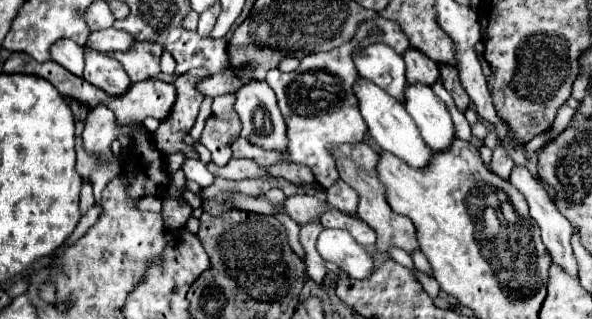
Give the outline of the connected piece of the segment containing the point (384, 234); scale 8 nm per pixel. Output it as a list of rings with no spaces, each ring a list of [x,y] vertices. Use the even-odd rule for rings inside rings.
[[[364,142],[340,144],[336,148],[328,148],[328,152],[336,160],[336,168],[338,168],[340,178],[344,182],[348,182],[348,186],[352,186],[358,192],[360,200],[358,200],[358,210],[356,212],[378,234],[378,240],[376,240],[378,252],[386,252],[388,246],[400,246],[406,252],[414,252],[418,248],[418,242],[416,242],[416,228],[414,228],[412,220],[406,218],[406,216],[394,214],[390,210],[390,206],[384,202],[386,200],[384,198],[384,190],[382,190],[382,184],[378,182],[378,176],[376,176],[378,154],[368,144],[364,144]]]

